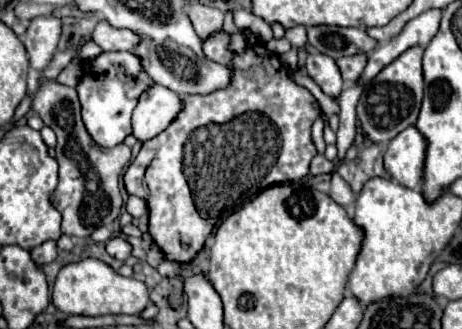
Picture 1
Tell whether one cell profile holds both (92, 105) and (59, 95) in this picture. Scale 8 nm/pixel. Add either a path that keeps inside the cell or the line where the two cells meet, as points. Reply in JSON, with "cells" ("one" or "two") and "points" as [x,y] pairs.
{"cells":"two","points":[[76,88],[80,105],[82,106],[82,119],[92,139],[99,146],[103,146],[103,148],[114,148],[123,143]]}

